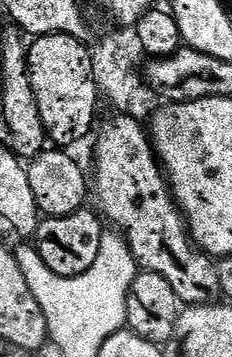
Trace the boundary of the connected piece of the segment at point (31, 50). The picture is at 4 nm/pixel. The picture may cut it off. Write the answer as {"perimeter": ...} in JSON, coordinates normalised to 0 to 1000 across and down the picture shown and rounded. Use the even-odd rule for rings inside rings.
{"perimeter":[[[254,87],[138,112],[116,143],[142,266],[159,266],[159,300],[177,300],[177,345],[194,345],[207,398],[237,412],[306,412],[289,406],[388,387],[418,350],[409,303],[435,280],[435,252],[409,224],[397,140],[358,123],[345,106]]]}

